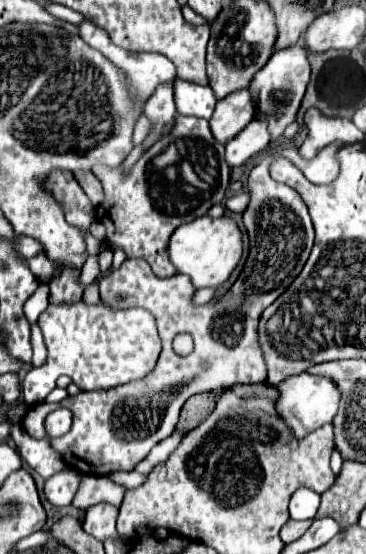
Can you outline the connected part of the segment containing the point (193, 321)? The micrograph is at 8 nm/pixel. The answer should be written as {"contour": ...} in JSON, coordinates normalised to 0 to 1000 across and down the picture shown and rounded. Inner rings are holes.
{"contour":[[[724,282],[680,314],[686,365],[664,383],[664,401],[680,419],[686,455],[653,505],[598,542],[533,552],[533,520],[516,498],[478,495],[467,502],[429,502],[391,469],[347,466],[320,487],[276,505],[276,538],[298,545],[298,552],[374,552],[413,560],[434,588],[445,635],[429,664],[391,682],[391,690],[352,690],[303,704],[216,708],[210,715],[183,715],[156,729],[107,726],[74,736],[57,773],[107,794],[128,787],[117,762],[134,744],[161,733],[194,740],[194,776],[167,791],[134,794],[139,809],[167,819],[189,845],[238,859],[292,859],[320,848],[363,848],[391,827],[402,827],[423,801],[467,787],[489,758],[489,740],[516,715],[544,708],[626,704],[642,693],[730,690],[719,632],[702,614],[702,585],[719,560],[751,545],[817,498],[861,430],[833,365],[817,347],[751,329],[735,318],[740,292],[746,282]],[[489,599],[516,599],[533,614],[533,632],[505,646],[484,643],[467,628],[467,617]]]}

